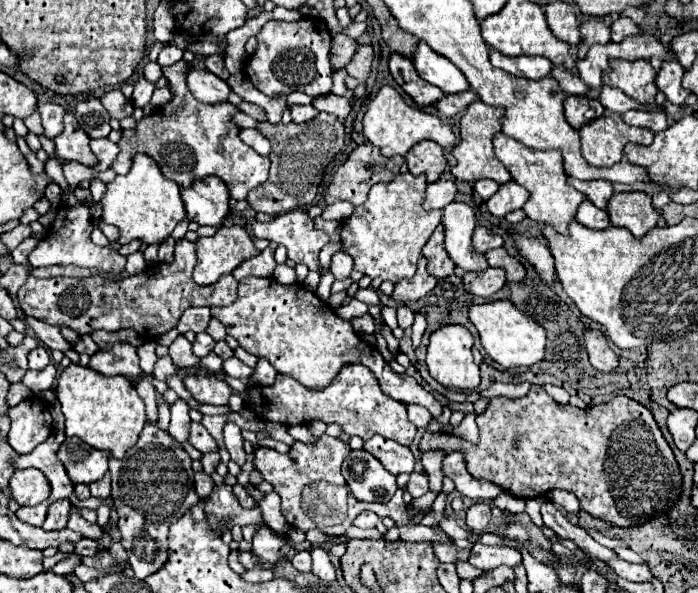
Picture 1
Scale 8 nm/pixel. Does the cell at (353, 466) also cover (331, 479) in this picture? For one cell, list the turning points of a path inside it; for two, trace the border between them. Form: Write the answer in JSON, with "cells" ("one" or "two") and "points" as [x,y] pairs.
{"cells":"two","points":[[351,449],[348,457],[342,464],[341,473],[354,498],[364,502],[382,503],[390,500],[399,488]]}

